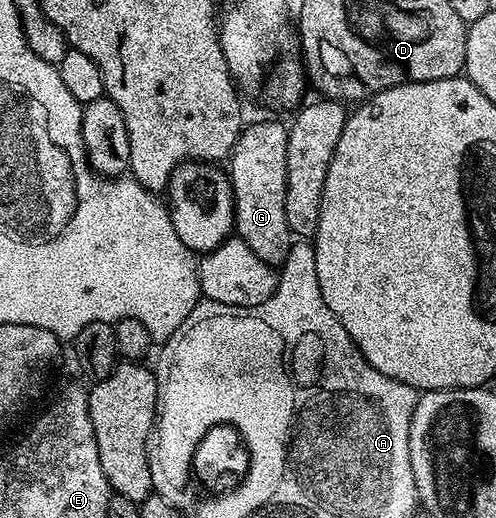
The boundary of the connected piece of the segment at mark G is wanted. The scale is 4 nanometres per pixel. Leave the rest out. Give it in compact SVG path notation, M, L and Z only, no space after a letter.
M279 121L248 124L240 133L229 158L231 190L235 196L234 232L257 259L272 267L282 266L293 244L289 219L285 219L287 130L288 126Z

